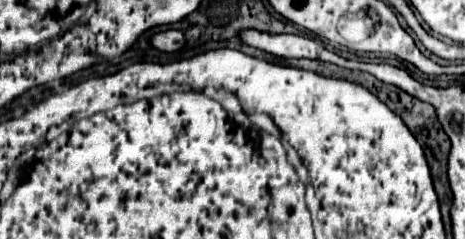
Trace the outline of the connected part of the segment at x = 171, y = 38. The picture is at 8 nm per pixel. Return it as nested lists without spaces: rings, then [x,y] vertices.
[[[168,29],[168,31],[158,31],[150,37],[150,43],[152,47],[160,49],[160,51],[178,51],[182,45],[184,45],[184,35],[176,29]]]

